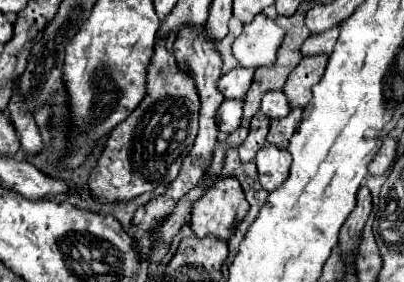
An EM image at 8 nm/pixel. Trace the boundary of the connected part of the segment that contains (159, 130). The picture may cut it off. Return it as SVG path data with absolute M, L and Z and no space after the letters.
M159 39L155 45L155 55L151 59L151 67L147 69L147 95L131 111L131 115L121 121L109 135L105 149L91 171L89 189L99 201L129 201L147 191L163 191L179 173L183 159L189 155L197 131L199 131L199 93L193 77L187 71L181 71L175 55L167 49L167 39Z

